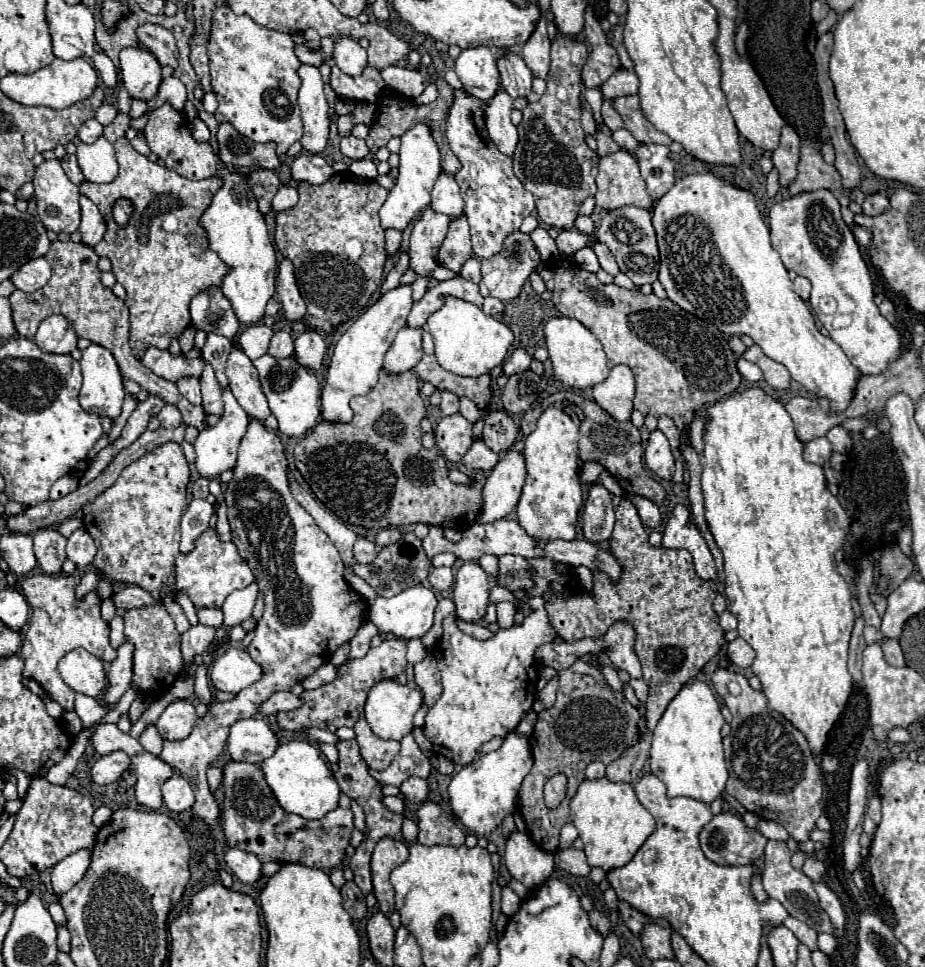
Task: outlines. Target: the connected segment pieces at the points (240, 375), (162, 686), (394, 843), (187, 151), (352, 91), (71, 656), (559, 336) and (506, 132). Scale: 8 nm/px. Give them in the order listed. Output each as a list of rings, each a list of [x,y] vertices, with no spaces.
[[[232,350],[226,362],[226,376],[236,402],[248,412],[250,418],[264,422],[270,416],[266,396],[258,382],[258,372],[242,350]]]
[[[148,606],[148,608],[132,608],[123,615],[124,634],[130,642],[134,642],[134,680],[132,684],[142,692],[158,692],[152,694],[162,696],[172,682],[184,672],[186,660],[180,652],[180,634],[174,628],[172,618],[162,606]]]
[[[382,838],[372,854],[372,882],[374,896],[378,898],[380,910],[390,916],[394,912],[394,888],[390,884],[390,872],[406,862],[408,846],[402,840]]]
[[[164,102],[160,108],[148,112],[148,124],[146,124],[146,128],[142,132],[144,132],[146,144],[150,146],[150,150],[160,160],[164,160],[166,168],[174,170],[176,174],[186,176],[190,180],[204,180],[204,178],[212,178],[216,174],[218,156],[214,154],[212,146],[210,144],[198,144],[192,138],[184,116],[178,110],[174,110],[168,102]]]
[[[332,66],[330,86],[340,98],[352,102],[378,102],[384,90],[384,80],[380,78],[380,70],[374,66],[366,66],[360,76],[348,76],[340,72],[338,66]]]
[[[76,648],[76,650],[68,652],[58,662],[58,670],[60,670],[64,682],[74,692],[82,692],[92,698],[98,698],[100,692],[108,684],[102,662],[96,656],[92,656],[90,652],[86,652],[84,648]]]
[[[558,316],[550,318],[544,324],[544,338],[546,338],[546,348],[548,356],[552,360],[554,374],[558,380],[568,386],[568,388],[592,388],[594,384],[602,382],[608,376],[608,366],[606,366],[606,354],[602,350],[602,344],[596,340],[596,336],[578,320],[568,318],[568,316]]]
[[[500,90],[488,102],[488,108],[486,108],[488,134],[490,134],[492,142],[494,142],[494,146],[506,156],[514,156],[514,148],[518,144],[516,126],[510,122],[512,102],[514,102],[514,98],[508,96],[504,90]]]

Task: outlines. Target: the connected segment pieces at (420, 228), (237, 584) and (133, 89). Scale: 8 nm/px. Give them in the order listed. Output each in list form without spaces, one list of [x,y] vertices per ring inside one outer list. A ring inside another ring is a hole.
[[[428,206],[420,218],[414,222],[412,236],[410,236],[410,268],[412,268],[418,277],[412,284],[412,298],[420,300],[428,290],[429,275],[438,263],[435,256],[438,253],[440,244],[446,238],[450,218],[446,214],[436,214],[432,206]]]
[[[208,528],[198,540],[196,548],[190,554],[178,554],[176,558],[176,584],[174,590],[182,590],[190,596],[194,606],[214,606],[220,608],[224,598],[238,590],[246,588],[254,582],[250,566],[240,558],[236,546],[232,542],[220,542],[214,528]]]
[[[130,46],[120,52],[120,76],[132,98],[150,100],[160,86],[160,62],[144,46]]]

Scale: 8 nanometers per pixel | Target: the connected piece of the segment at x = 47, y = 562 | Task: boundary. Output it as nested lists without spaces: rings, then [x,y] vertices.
[[[40,528],[32,534],[34,552],[38,564],[46,574],[62,572],[62,562],[66,560],[66,538],[56,528]]]

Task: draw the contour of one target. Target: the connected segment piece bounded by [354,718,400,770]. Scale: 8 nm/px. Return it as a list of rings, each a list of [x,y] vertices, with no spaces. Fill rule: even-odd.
[[[360,718],[356,722],[354,732],[356,732],[356,742],[360,746],[360,754],[362,754],[362,758],[366,760],[366,764],[372,770],[384,770],[384,768],[388,768],[390,762],[400,752],[400,742],[378,738],[370,730],[370,726],[368,726],[368,722],[364,718]]]

